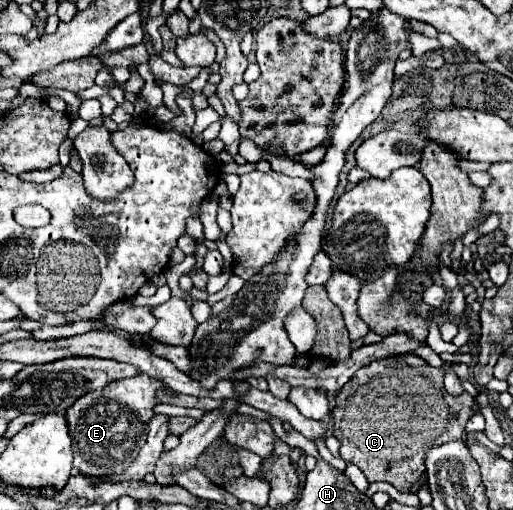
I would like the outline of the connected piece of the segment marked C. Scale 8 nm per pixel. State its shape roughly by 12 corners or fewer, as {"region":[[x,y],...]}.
{"region":[[422,358],[376,360],[338,392],[334,438],[400,492],[460,440],[474,398]]}

